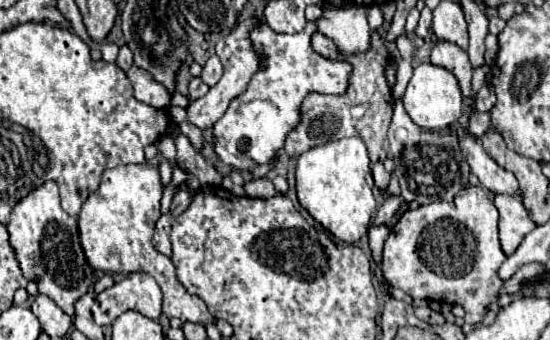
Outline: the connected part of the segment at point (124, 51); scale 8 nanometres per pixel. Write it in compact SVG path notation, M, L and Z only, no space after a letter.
M121 46L119 56L115 60L115 66L119 66L123 72L127 72L133 66L133 54L131 54L131 50L127 46Z

